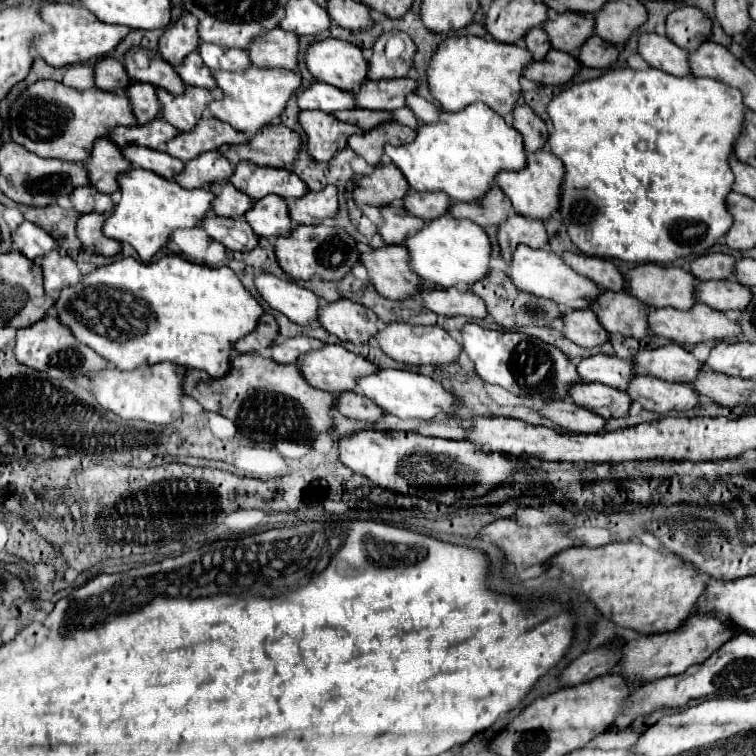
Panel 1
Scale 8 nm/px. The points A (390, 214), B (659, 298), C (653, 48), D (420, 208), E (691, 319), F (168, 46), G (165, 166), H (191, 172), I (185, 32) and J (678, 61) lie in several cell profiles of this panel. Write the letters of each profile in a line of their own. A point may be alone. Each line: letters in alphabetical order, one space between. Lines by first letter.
A
B
C J
D
E
F I
G
H

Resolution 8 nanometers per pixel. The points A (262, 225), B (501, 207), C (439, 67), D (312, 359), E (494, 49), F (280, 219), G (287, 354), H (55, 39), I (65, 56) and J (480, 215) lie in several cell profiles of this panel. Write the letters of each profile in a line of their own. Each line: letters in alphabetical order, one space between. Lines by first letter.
A F
B J
C E
D
G
H I

